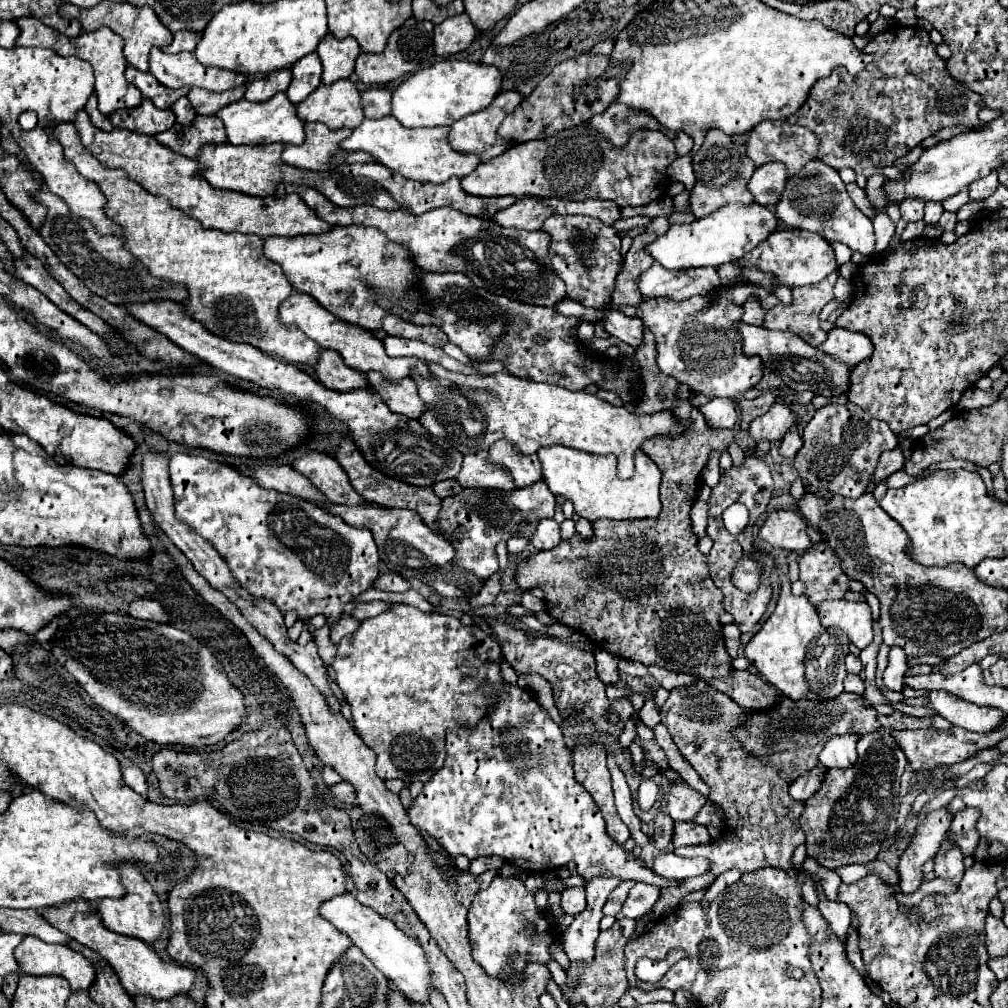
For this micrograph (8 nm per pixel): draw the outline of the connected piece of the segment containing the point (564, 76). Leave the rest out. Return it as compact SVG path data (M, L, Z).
M578 55L568 61L562 61L552 69L552 73L542 79L536 89L510 113L500 125L500 137L510 143L524 143L530 139L546 139L562 129L570 129L590 119L596 113L602 113L618 93L618 77L608 81L600 79L600 75L610 65L608 57L592 57Z

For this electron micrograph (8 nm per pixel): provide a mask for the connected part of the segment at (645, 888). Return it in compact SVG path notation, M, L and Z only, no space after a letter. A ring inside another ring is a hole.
M636 883L630 889L628 899L624 901L624 907L622 907L624 917L632 917L632 919L644 917L646 913L652 911L652 905L656 903L658 895L660 895L658 887L648 885L648 883Z

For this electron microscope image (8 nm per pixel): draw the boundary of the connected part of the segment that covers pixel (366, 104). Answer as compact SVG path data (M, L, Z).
M372 87L362 93L362 109L364 117L380 119L390 115L390 89L386 87Z

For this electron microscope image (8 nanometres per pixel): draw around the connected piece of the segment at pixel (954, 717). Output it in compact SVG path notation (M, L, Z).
M928 691L926 693L926 707L938 713L940 717L948 719L952 725L976 731L976 733L988 733L988 729L996 729L1000 725L1004 713L1000 709L992 707L980 707L972 705L956 695L944 693L944 691Z

